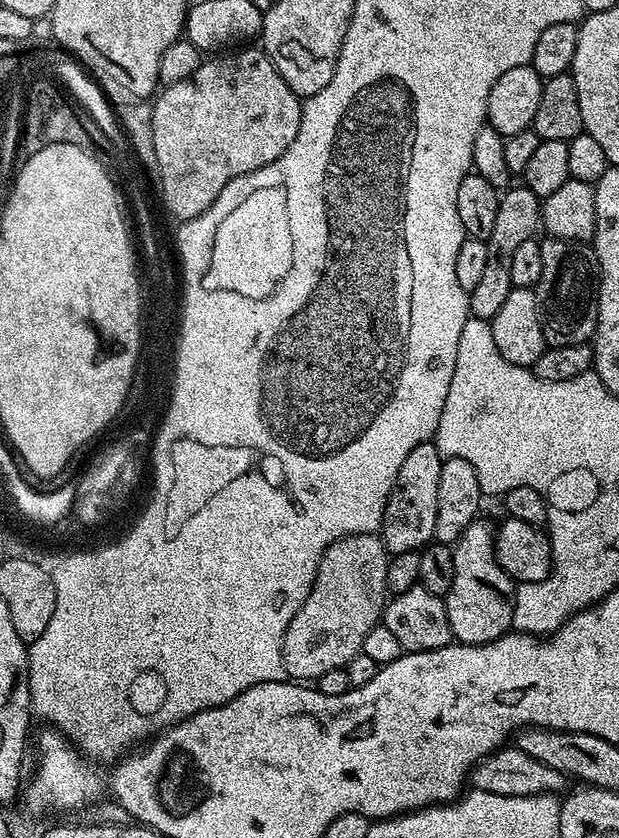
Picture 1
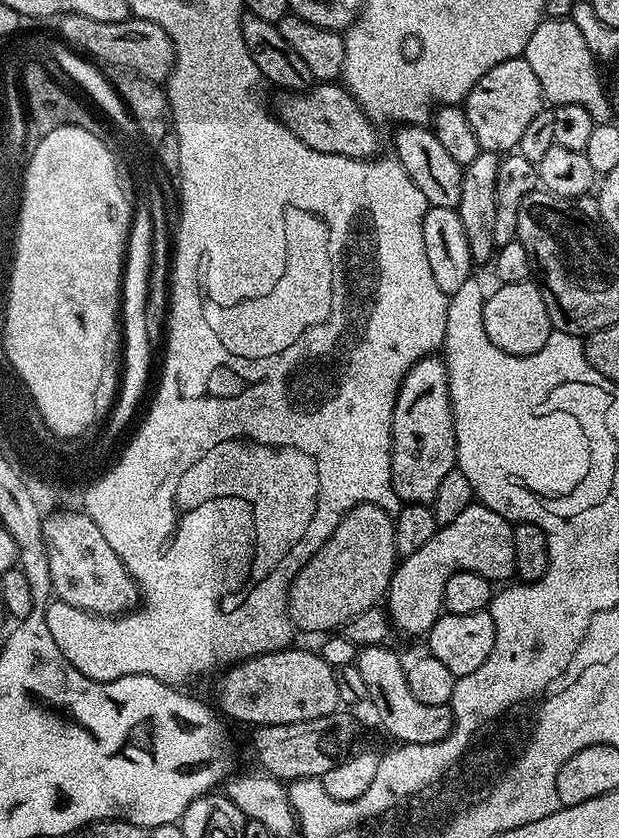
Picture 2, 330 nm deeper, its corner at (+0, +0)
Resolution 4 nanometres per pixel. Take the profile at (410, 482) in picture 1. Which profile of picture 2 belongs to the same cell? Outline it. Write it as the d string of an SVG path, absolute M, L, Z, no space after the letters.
M439 355L424 356L404 375L394 402L392 415L392 485L404 504L431 505L442 478L456 467L456 431L448 393L448 365Z

